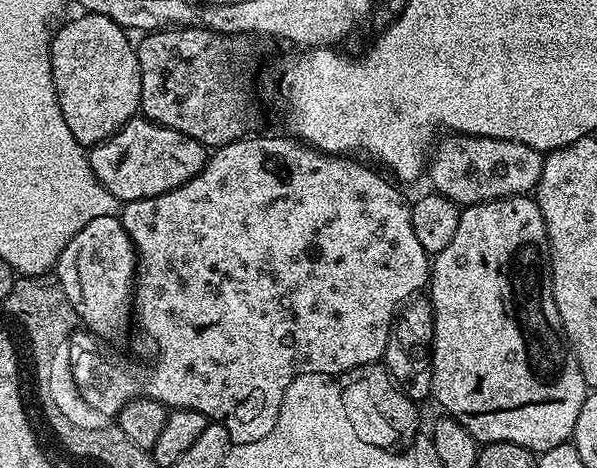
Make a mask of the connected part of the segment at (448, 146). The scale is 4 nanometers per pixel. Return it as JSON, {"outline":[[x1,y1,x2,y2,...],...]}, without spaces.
{"outline":[[445,135,432,146,427,161,427,178,436,192,459,207,501,197,529,195,536,190,543,171,543,154,511,139]]}

